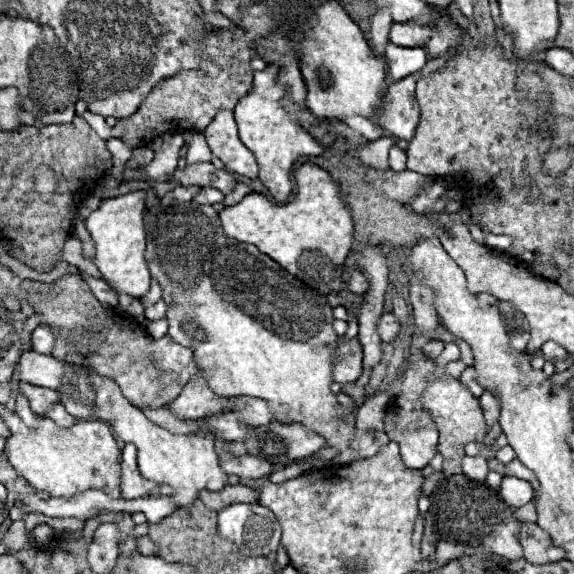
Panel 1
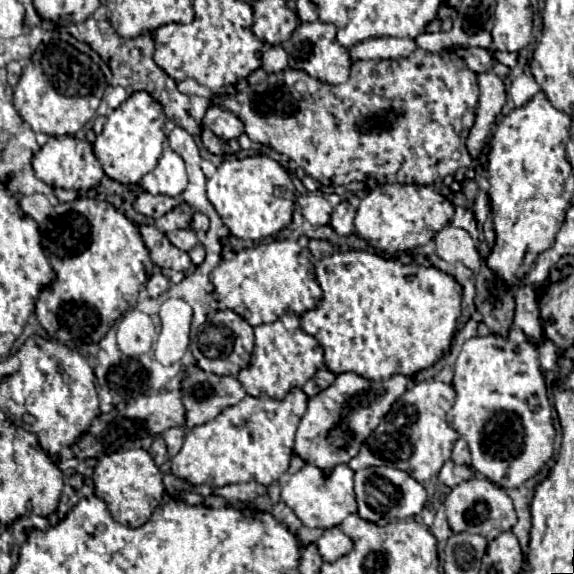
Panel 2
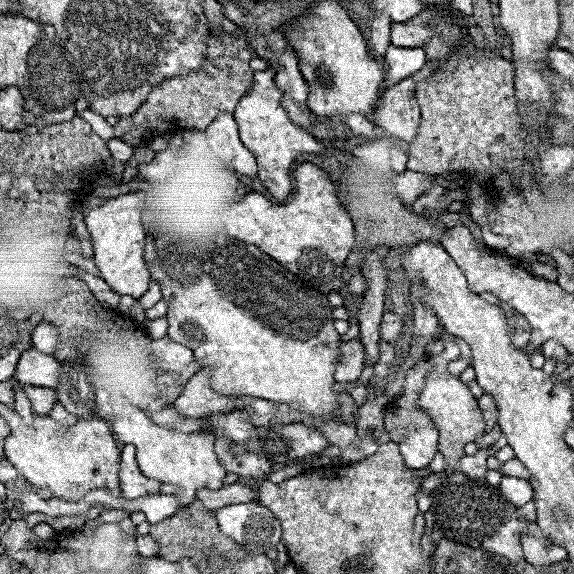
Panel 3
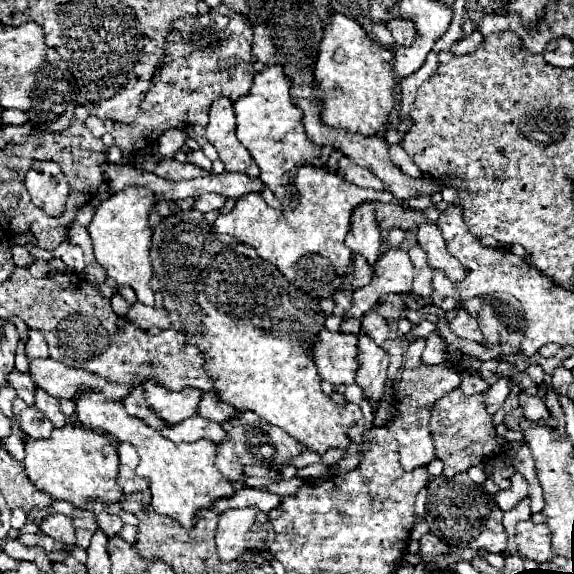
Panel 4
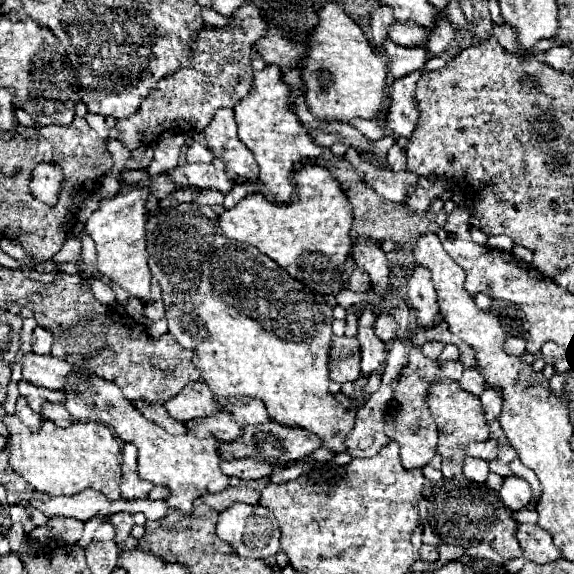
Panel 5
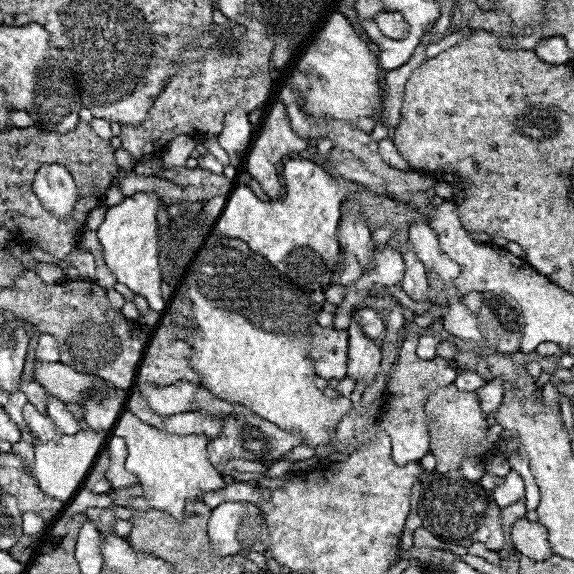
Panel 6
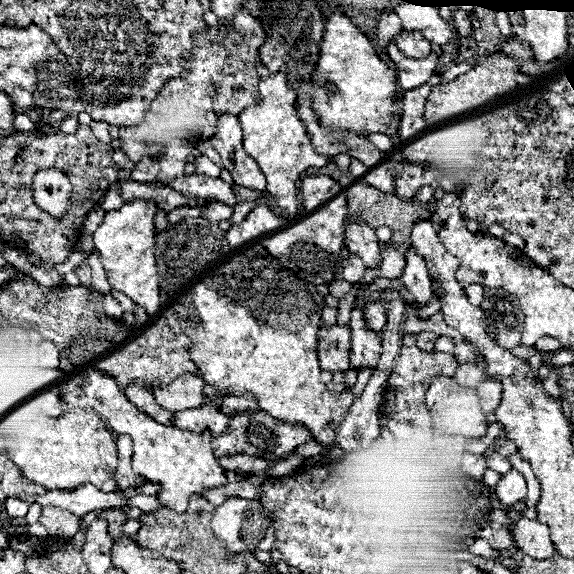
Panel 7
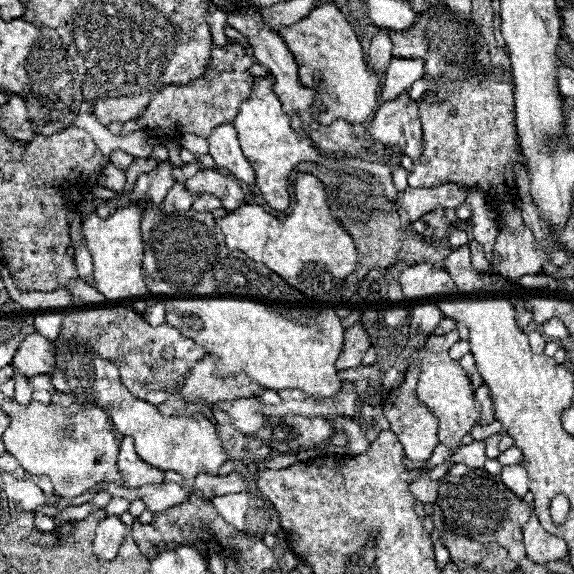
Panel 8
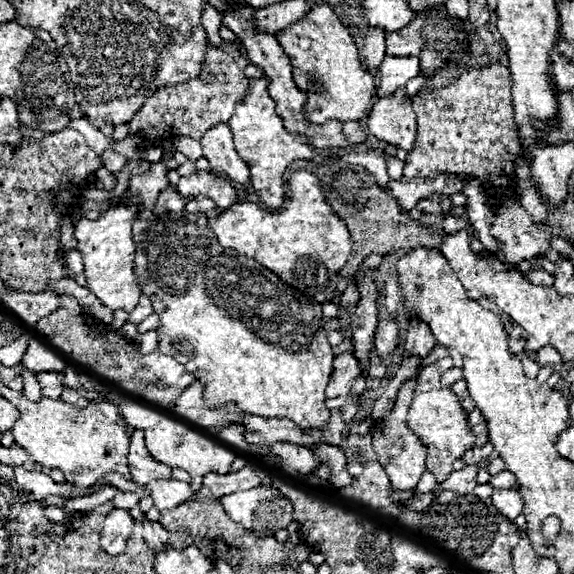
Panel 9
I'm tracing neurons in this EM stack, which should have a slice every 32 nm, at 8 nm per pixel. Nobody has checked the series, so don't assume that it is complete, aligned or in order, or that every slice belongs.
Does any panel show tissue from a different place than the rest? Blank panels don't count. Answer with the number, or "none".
2

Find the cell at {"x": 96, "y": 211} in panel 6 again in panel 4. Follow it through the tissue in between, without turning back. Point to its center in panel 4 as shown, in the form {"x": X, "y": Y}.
{"x": 83, "y": 217}

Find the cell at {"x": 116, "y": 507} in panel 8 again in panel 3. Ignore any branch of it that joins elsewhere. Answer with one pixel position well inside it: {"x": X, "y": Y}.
{"x": 109, "y": 516}

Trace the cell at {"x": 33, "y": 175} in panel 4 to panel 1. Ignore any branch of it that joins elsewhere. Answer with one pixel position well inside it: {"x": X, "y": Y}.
{"x": 46, "y": 185}

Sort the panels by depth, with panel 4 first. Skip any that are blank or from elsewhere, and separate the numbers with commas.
4, 6, 7, 5, 1, 3, 9, 8

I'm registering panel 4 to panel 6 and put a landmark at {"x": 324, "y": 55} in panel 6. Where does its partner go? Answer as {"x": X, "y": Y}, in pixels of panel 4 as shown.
{"x": 340, "y": 64}

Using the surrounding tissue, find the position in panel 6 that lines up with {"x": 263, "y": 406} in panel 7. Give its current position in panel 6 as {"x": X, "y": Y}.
{"x": 260, "y": 410}

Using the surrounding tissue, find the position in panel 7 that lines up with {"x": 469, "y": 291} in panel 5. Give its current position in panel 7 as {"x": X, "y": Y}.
{"x": 463, "y": 281}

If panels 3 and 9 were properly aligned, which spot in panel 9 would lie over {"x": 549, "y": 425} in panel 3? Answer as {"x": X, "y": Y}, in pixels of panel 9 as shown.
{"x": 542, "y": 436}

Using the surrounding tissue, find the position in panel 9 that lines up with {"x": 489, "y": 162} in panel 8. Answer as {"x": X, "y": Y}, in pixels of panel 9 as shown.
{"x": 486, "y": 152}

